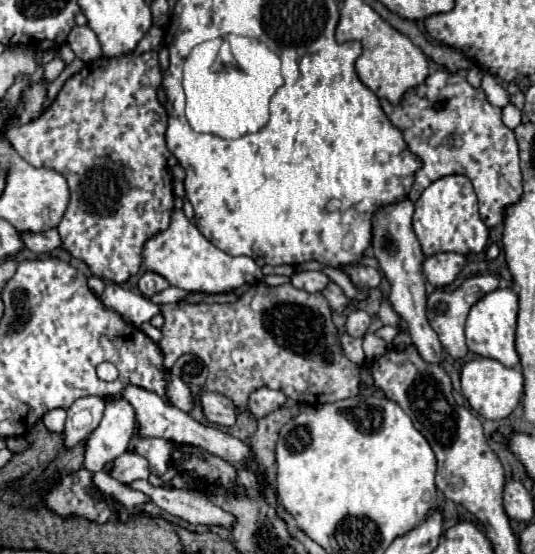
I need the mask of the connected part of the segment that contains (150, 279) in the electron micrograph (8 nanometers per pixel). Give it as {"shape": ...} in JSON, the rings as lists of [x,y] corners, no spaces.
{"shape":[[[146,271],[146,273],[140,277],[140,281],[138,281],[138,289],[140,289],[140,293],[142,293],[144,297],[152,297],[154,293],[158,293],[158,291],[162,291],[162,289],[166,289],[166,287],[168,287],[168,281],[166,281],[162,275],[152,273],[152,271]]]}

